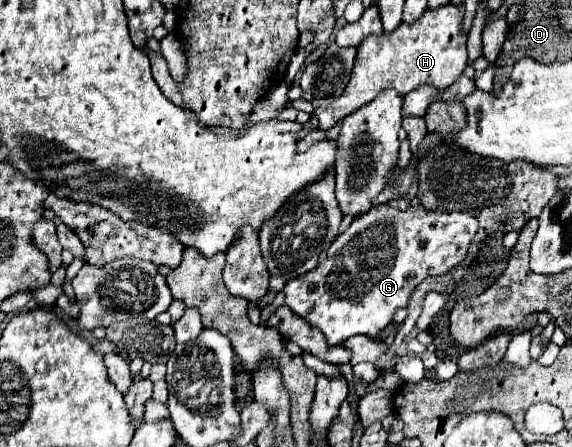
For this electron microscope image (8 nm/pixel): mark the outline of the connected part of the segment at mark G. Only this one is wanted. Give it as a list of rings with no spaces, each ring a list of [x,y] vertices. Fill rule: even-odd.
[[[388,204],[372,206],[364,216],[354,218],[354,222],[336,236],[330,254],[320,260],[312,272],[286,282],[282,290],[286,296],[284,304],[312,328],[318,328],[326,336],[328,346],[340,346],[350,336],[359,334],[374,338],[392,322],[396,308],[408,304],[412,290],[426,276],[446,274],[462,262],[476,230],[478,220],[466,212],[428,212],[422,206],[400,212]]]

